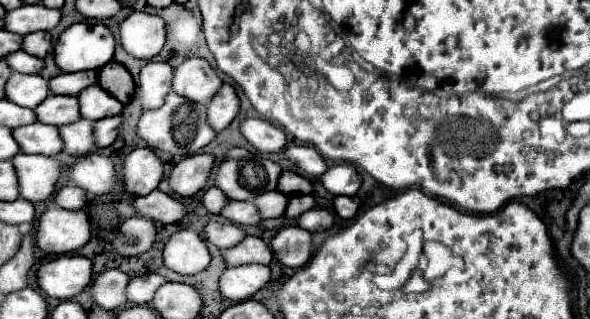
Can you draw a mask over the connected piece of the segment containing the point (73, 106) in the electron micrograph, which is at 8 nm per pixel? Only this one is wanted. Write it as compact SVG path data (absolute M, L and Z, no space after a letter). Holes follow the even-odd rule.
M49 94L45 98L45 102L41 102L41 106L37 106L33 112L35 112L39 122L53 124L53 126L71 124L71 122L81 118L79 104L77 104L75 96L53 96L53 94ZM49 120L57 120L57 122L49 122Z

